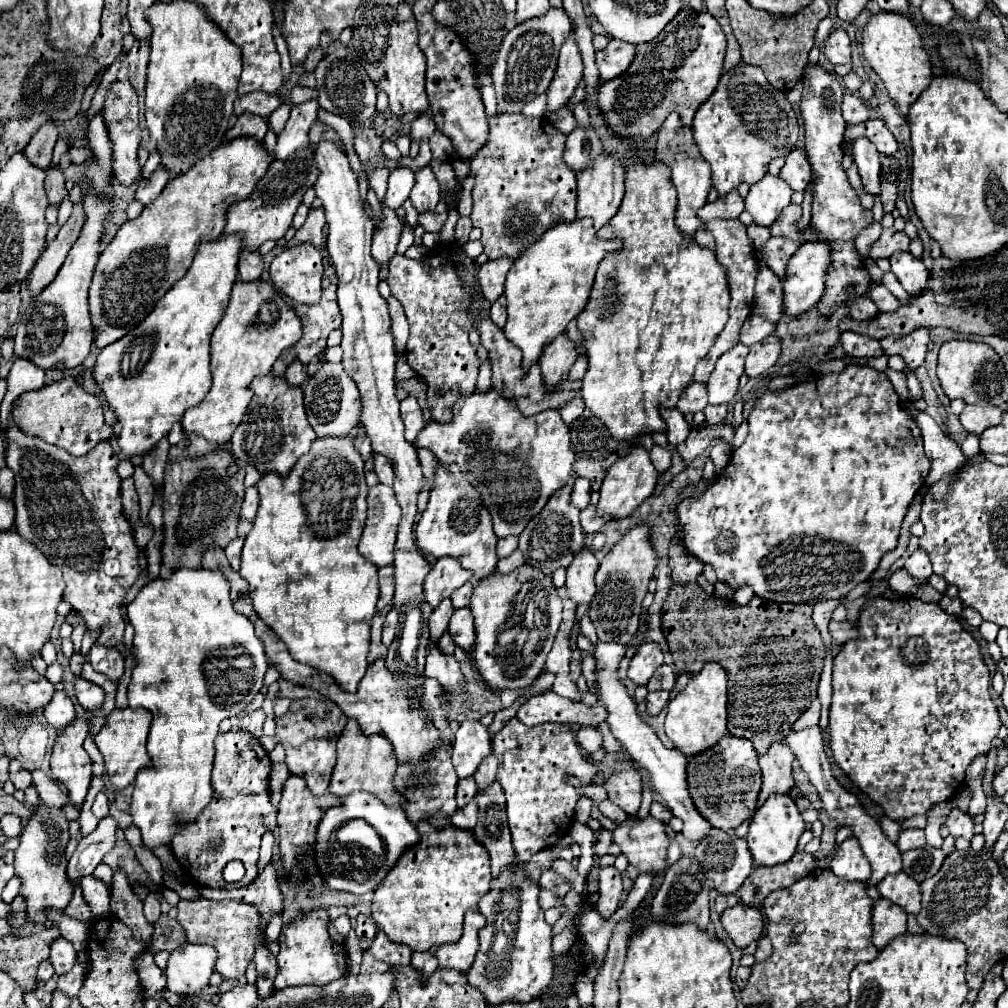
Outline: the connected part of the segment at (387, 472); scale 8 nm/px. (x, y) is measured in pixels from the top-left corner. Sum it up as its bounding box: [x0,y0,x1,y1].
[373,454,393,484]

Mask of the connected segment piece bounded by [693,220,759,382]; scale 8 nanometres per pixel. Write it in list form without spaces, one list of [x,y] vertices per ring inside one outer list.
[[[711,220],[707,222],[707,232],[713,234],[715,242],[717,242],[717,260],[719,264],[723,266],[723,270],[727,272],[727,278],[729,278],[729,292],[731,292],[731,306],[729,306],[729,322],[725,324],[723,332],[717,336],[717,340],[713,342],[713,346],[709,348],[707,356],[701,360],[701,364],[695,368],[695,374],[693,374],[693,380],[695,382],[707,382],[713,366],[715,366],[715,360],[725,352],[725,350],[731,350],[733,344],[739,342],[739,330],[743,326],[743,322],[747,320],[747,316],[751,314],[751,304],[753,304],[753,286],[755,286],[755,276],[759,272],[759,264],[757,264],[757,258],[755,258],[755,252],[753,252],[753,246],[745,234],[745,226],[739,222],[739,220]]]

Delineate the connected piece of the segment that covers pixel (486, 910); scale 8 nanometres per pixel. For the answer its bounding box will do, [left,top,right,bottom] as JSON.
[467,862,553,1006]

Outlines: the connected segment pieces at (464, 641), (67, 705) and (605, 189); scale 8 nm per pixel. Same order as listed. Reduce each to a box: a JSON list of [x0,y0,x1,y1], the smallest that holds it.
[[449,608,473,650],[43,690,75,730],[577,154,625,230]]

